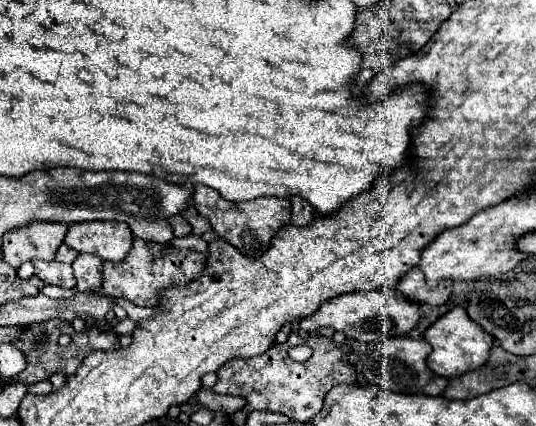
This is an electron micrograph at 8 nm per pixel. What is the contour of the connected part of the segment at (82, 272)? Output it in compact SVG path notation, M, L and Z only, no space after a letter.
M78 254L72 262L78 292L100 292L102 288L102 260L94 254Z

